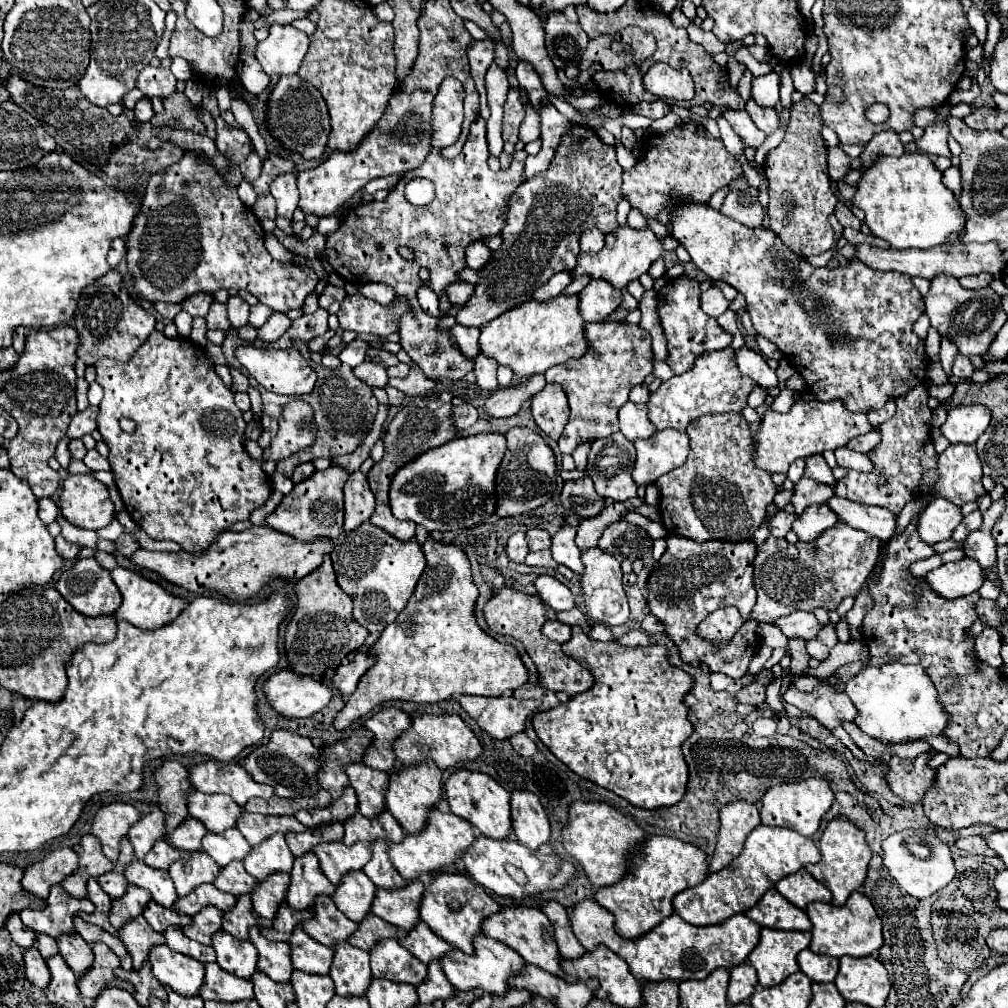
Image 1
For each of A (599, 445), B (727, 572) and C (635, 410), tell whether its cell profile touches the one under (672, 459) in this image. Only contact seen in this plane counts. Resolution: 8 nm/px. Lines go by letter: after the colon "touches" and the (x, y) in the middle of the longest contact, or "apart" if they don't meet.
A: touches (633, 464)
B: apart
C: touches (645, 438)

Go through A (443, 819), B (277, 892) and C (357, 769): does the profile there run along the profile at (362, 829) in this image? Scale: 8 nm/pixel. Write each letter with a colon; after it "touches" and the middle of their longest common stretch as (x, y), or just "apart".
A: touches (399, 841)
B: apart
C: touches (369, 817)

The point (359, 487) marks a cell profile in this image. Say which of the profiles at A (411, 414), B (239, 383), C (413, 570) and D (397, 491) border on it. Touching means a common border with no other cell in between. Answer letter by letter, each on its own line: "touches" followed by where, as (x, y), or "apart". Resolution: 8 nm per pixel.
A: touches (373, 496)
B: apart
C: touches (356, 526)
D: apart

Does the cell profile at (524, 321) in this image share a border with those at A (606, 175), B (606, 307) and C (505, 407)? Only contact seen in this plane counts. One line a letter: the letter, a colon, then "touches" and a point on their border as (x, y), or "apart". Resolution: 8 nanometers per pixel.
A: touches (506, 312)
B: touches (578, 310)
C: touches (530, 376)

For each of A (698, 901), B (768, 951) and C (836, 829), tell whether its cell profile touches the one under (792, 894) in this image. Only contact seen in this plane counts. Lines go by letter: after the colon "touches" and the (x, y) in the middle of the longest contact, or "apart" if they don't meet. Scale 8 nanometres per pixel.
A: touches (787, 875)
B: apart
C: touches (820, 882)

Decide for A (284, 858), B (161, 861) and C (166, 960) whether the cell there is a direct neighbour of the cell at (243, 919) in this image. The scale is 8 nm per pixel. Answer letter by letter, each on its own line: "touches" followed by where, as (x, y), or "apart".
A: apart
B: apart
C: apart

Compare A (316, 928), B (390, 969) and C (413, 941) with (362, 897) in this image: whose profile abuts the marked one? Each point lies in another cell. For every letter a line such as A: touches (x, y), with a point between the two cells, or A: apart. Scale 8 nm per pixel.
A: touches (343, 912)
B: apart
C: apart

